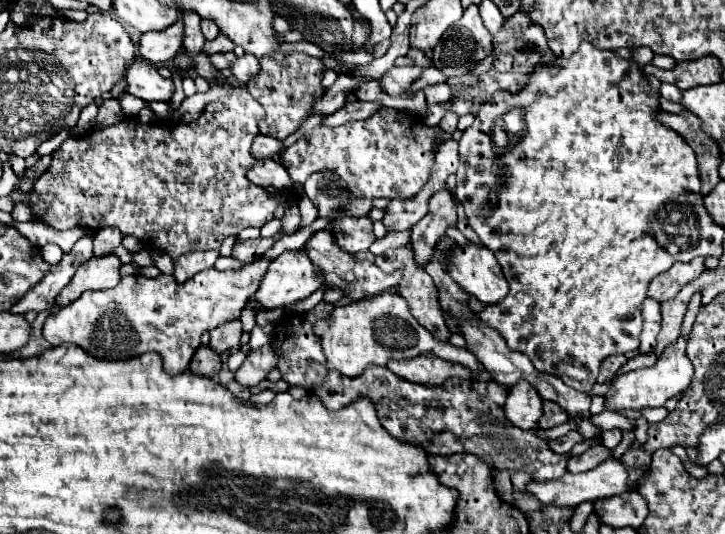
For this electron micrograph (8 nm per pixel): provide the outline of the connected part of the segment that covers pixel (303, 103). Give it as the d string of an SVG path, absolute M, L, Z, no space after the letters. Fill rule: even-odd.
M304 53L266 55L260 59L260 65L260 73L248 83L250 93L266 111L264 121L260 121L260 131L284 141L302 125L306 117L310 117L310 113L314 111L314 103L324 95L322 77L326 67L322 67L322 59Z

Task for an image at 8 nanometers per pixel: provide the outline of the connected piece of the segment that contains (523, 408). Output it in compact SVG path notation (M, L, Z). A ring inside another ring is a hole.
M518 383L510 387L506 405L504 405L508 421L522 429L536 429L538 419L542 417L542 397L530 383Z

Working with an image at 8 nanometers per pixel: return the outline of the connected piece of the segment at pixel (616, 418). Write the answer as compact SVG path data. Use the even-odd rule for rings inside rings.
M602 411L602 413L598 413L598 415L592 415L590 421L592 421L594 427L598 427L600 431L614 429L614 427L626 431L626 429L630 429L630 427L634 425L630 419L626 419L626 417L618 415L618 413L612 413L612 411Z

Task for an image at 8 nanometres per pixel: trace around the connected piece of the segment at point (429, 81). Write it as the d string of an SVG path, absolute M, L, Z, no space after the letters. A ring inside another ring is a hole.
M428 67L428 69L424 69L420 79L406 93L418 93L420 89L424 89L428 85L436 85L436 83L446 83L446 77L436 67Z

